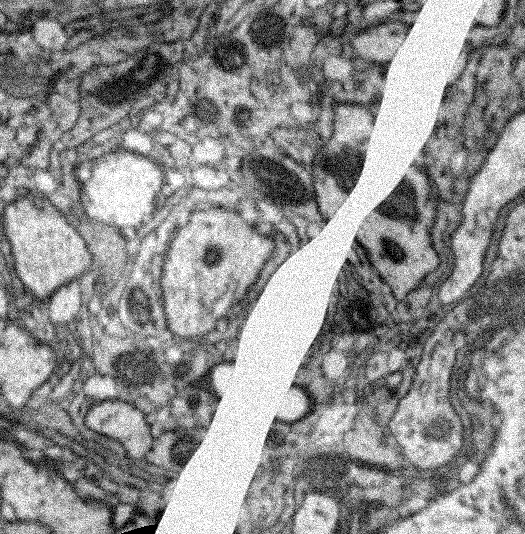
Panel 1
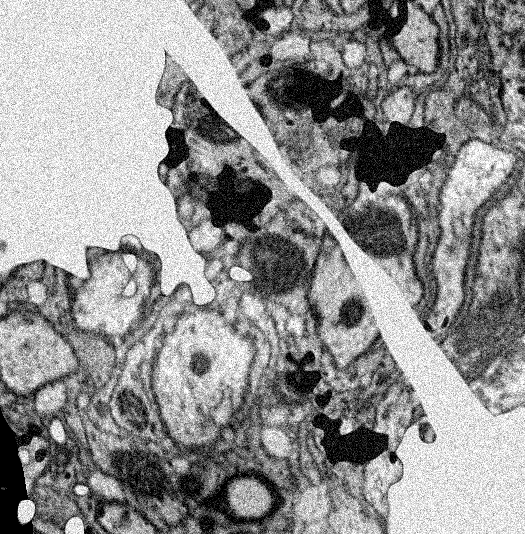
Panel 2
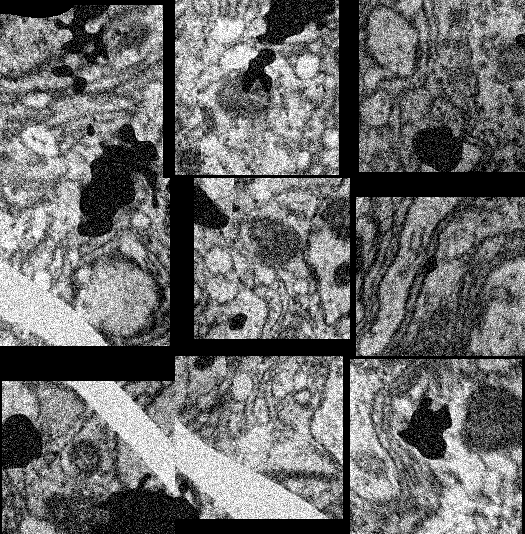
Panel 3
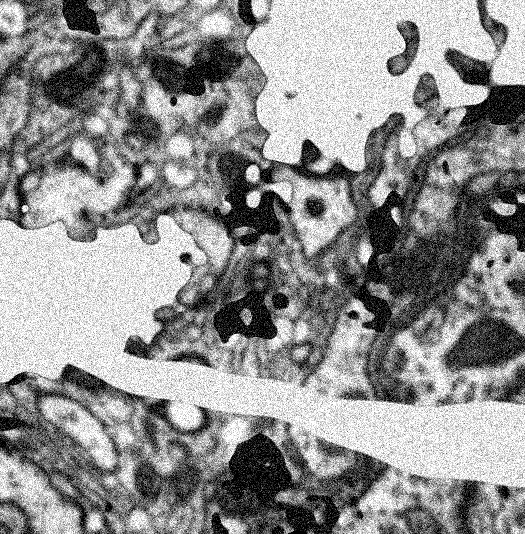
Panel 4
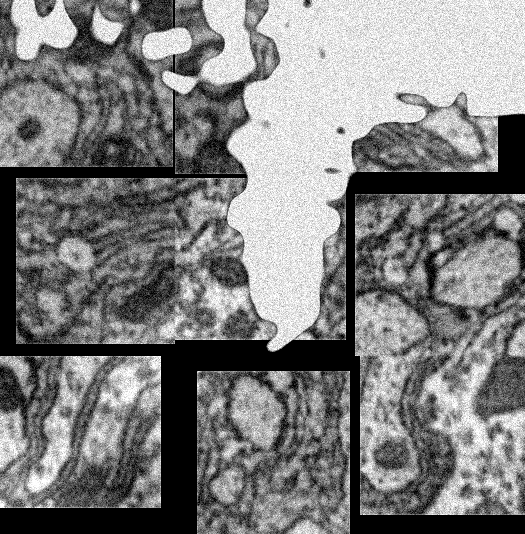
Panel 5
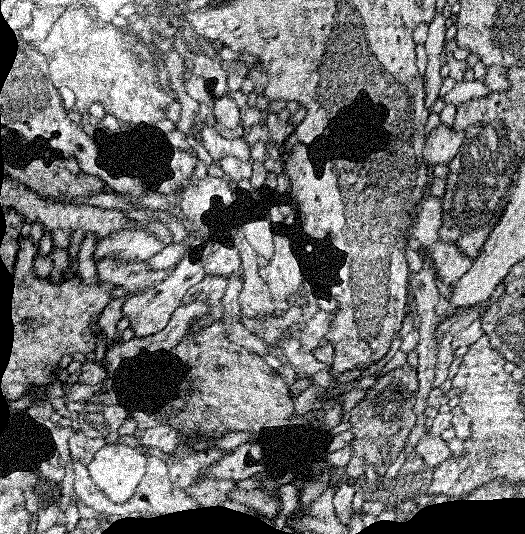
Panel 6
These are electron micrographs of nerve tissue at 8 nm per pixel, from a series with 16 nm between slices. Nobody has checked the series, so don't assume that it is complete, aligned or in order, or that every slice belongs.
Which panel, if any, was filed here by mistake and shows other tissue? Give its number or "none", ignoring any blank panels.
6

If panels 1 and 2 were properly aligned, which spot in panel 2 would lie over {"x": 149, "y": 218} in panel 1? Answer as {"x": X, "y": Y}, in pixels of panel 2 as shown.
{"x": 137, "y": 326}

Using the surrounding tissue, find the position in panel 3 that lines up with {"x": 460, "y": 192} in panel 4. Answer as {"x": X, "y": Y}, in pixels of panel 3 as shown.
{"x": 466, "y": 261}

